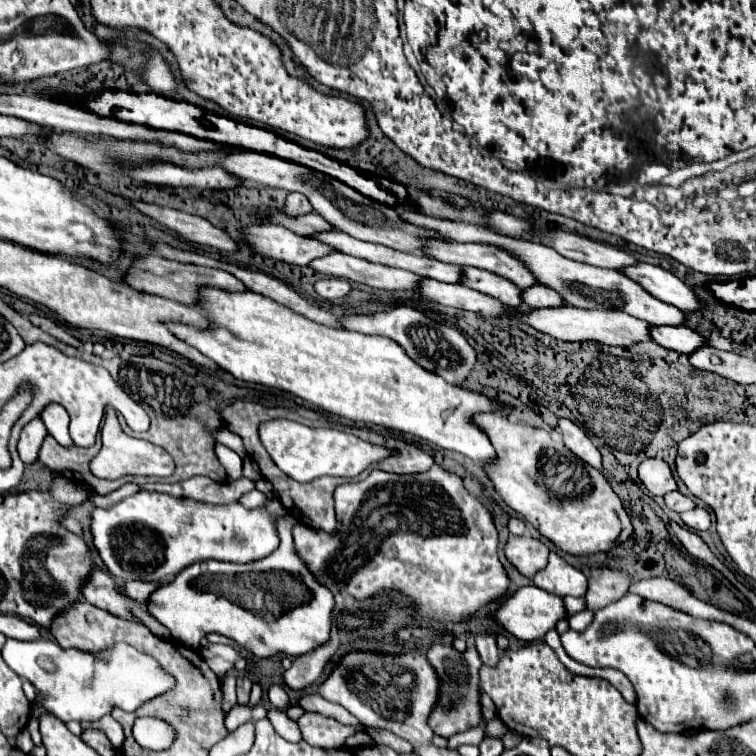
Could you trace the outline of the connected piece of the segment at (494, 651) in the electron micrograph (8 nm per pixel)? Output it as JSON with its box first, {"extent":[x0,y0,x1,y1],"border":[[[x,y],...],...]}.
{"extent":[476,634,498,666],"border":[[[476,634],[476,648],[484,664],[494,666],[498,662],[498,646],[496,646],[496,636],[494,634]]]}

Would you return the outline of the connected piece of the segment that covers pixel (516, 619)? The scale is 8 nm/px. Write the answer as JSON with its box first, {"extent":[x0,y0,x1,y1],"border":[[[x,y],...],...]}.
{"extent":[494,584,566,640],"border":[[[534,584],[520,588],[518,592],[514,592],[494,614],[496,620],[504,626],[504,630],[508,630],[512,636],[520,638],[520,640],[540,640],[544,638],[544,634],[552,628],[556,628],[558,620],[566,618],[566,606],[564,606],[564,598],[554,596]]]}

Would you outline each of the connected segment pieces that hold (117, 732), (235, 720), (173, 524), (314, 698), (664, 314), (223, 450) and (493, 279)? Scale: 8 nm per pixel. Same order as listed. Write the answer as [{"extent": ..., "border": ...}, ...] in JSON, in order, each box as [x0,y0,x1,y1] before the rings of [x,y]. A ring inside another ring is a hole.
[{"extent":[82,716,124,748],"border":[[[102,716],[100,720],[94,720],[94,722],[82,722],[82,728],[100,728],[100,730],[104,730],[106,736],[110,738],[110,742],[116,748],[122,748],[124,732],[122,732],[122,726],[112,716]]]},{"extent":[226,704,266,732],"border":[[[234,704],[230,708],[230,712],[226,714],[226,728],[230,732],[234,732],[240,724],[244,722],[256,722],[260,718],[266,716],[266,708],[262,704],[256,704],[256,706],[250,706],[250,704]]]},{"extent":[90,492,288,584],"border":[[[138,492],[108,510],[94,508],[90,532],[94,548],[114,578],[164,584],[194,562],[252,562],[270,556],[278,548],[276,520],[282,516],[288,512],[278,498],[268,498],[264,506],[250,510],[242,504],[214,506],[158,492]]]},{"extent":[298,694,358,724],"border":[[[304,694],[304,696],[298,700],[298,706],[304,708],[304,710],[308,710],[308,712],[320,712],[320,714],[332,716],[332,718],[336,718],[336,720],[340,720],[340,722],[346,722],[346,724],[358,724],[358,720],[356,720],[350,712],[346,712],[346,710],[344,710],[342,706],[338,706],[338,704],[332,704],[332,702],[324,700],[324,698],[318,696],[318,694]]]},{"extent":[400,210,686,326],"border":[[[412,210],[400,212],[400,216],[408,224],[418,224],[418,228],[422,226],[426,230],[438,232],[446,240],[494,244],[496,248],[506,248],[506,252],[510,252],[512,256],[518,256],[518,260],[522,260],[522,264],[526,264],[526,268],[530,268],[530,272],[534,272],[534,276],[538,276],[538,282],[542,286],[554,288],[562,296],[562,300],[566,300],[566,304],[570,304],[570,306],[586,308],[586,310],[588,308],[618,310],[618,312],[626,312],[634,318],[646,320],[648,324],[658,324],[658,326],[680,326],[686,322],[686,316],[678,308],[654,298],[640,284],[636,284],[634,280],[626,278],[620,272],[606,270],[606,268],[594,268],[594,266],[588,266],[588,264],[582,264],[576,260],[566,260],[556,250],[552,250],[544,244],[530,244],[530,240],[514,240],[512,236],[502,236],[500,232],[492,232],[492,228],[488,228],[488,226],[466,224],[466,222],[456,222],[456,220],[442,220],[436,216],[422,216]]]},{"extent":[214,444,242,478],"border":[[[216,444],[214,452],[216,452],[220,464],[226,468],[228,478],[240,478],[242,476],[242,458],[234,450],[230,450],[224,444]]]},{"extent":[462,268,522,306],"border":[[[462,268],[462,284],[482,294],[494,296],[496,300],[502,300],[502,304],[510,304],[510,306],[522,304],[520,288],[514,286],[510,280],[496,276],[492,272],[478,270],[478,268]]]}]

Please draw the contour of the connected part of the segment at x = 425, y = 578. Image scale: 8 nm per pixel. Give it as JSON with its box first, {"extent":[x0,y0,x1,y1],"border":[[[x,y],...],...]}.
{"extent":[292,464,510,624],"border":[[[434,464],[430,470],[420,472],[420,474],[390,474],[390,472],[382,472],[382,470],[372,470],[372,472],[370,472],[370,476],[368,476],[366,480],[362,480],[362,482],[348,482],[348,484],[340,484],[340,486],[334,490],[333,498],[336,507],[336,518],[338,518],[338,528],[336,528],[336,532],[334,532],[334,534],[326,534],[326,532],[322,532],[322,530],[316,530],[316,528],[310,528],[310,526],[304,526],[304,524],[296,524],[296,526],[292,528],[294,548],[298,550],[298,554],[302,556],[302,560],[306,560],[306,568],[310,568],[310,572],[314,572],[316,580],[318,580],[322,586],[330,588],[330,592],[334,592],[334,594],[336,594],[336,592],[350,594],[354,600],[358,600],[358,602],[362,602],[362,604],[364,604],[364,602],[368,602],[368,600],[376,600],[376,598],[380,598],[380,596],[388,596],[390,592],[398,592],[398,594],[402,594],[402,596],[410,598],[410,602],[412,602],[412,606],[414,606],[414,616],[418,616],[418,618],[426,616],[426,618],[434,618],[434,620],[440,620],[440,622],[458,622],[458,624],[468,622],[470,618],[474,618],[474,614],[476,614],[482,606],[486,606],[486,604],[490,604],[490,602],[494,602],[494,600],[502,598],[502,596],[508,592],[508,588],[510,588],[510,578],[508,578],[508,574],[506,574],[506,570],[504,570],[504,566],[502,566],[502,562],[500,562],[500,558],[498,558],[498,530],[496,530],[496,526],[494,526],[492,512],[490,512],[490,510],[488,510],[488,508],[486,508],[486,506],[484,506],[478,498],[474,498],[474,496],[466,490],[464,480],[462,480],[458,474],[448,472],[446,468],[442,468],[442,466],[438,466],[438,464]]]}

